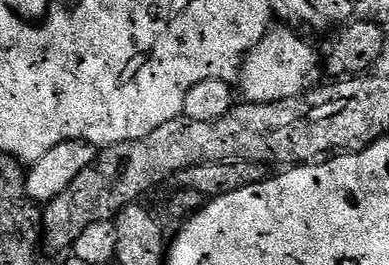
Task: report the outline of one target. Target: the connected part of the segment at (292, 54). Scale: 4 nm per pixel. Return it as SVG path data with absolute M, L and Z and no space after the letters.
M278 24L273 28L266 31L266 34L260 40L260 44L256 44L250 49L250 53L246 55L246 59L242 62L242 68L240 71L240 87L242 86L242 94L241 97L245 99L247 102L283 102L286 98L297 98L299 94L303 93L311 85L310 77L313 76L317 70L320 70L320 54L318 58L318 54L314 51L314 46L310 42L305 42L304 39L301 38L300 35L297 34L297 29L291 28L286 24Z

